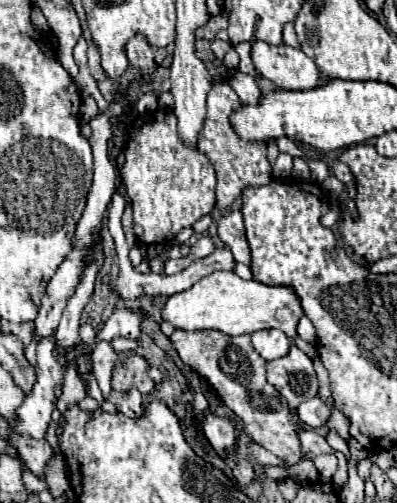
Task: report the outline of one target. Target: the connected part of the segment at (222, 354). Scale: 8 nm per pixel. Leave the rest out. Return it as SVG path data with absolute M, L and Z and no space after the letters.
M176 330L170 336L176 352L180 354L182 362L186 366L190 366L196 374L200 374L202 378L206 378L210 382L210 386L220 394L222 402L244 422L244 432L262 448L266 448L268 452L276 454L278 458L282 458L288 466L296 464L300 458L300 442L298 442L298 434L296 430L300 428L300 422L294 418L294 412L290 412L286 408L286 400L282 400L282 396L276 392L274 386L270 386L266 382L266 360L256 354L256 350L252 348L250 336L242 334L242 336L228 336L224 332L218 330L200 330L200 332L184 332L184 330Z

